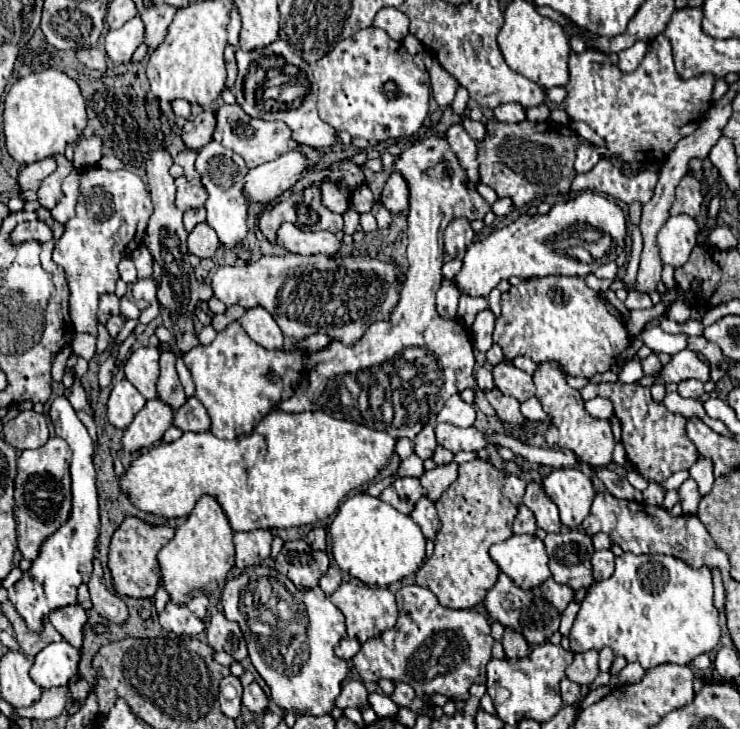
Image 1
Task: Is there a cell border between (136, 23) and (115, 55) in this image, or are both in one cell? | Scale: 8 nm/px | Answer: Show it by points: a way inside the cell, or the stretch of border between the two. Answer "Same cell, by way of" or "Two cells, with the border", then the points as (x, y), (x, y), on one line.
Same cell, by way of (127, 42)

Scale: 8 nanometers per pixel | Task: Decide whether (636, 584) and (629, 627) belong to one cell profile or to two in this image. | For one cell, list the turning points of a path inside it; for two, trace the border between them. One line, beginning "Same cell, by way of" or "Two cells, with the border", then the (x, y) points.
Same cell, by way of (636, 615)

